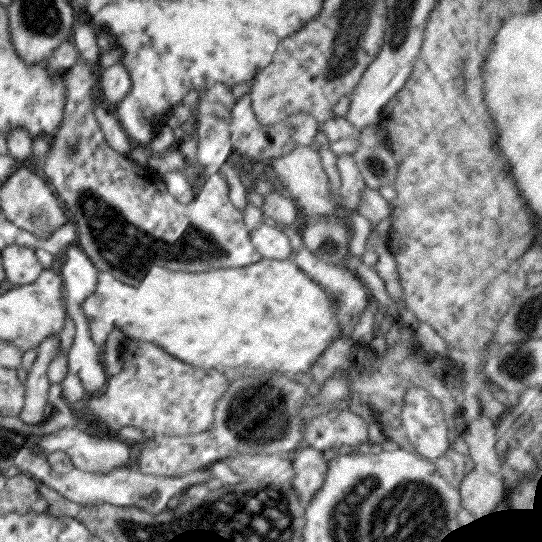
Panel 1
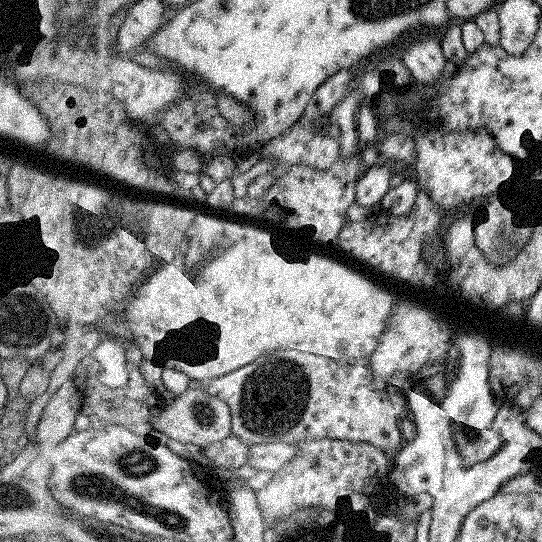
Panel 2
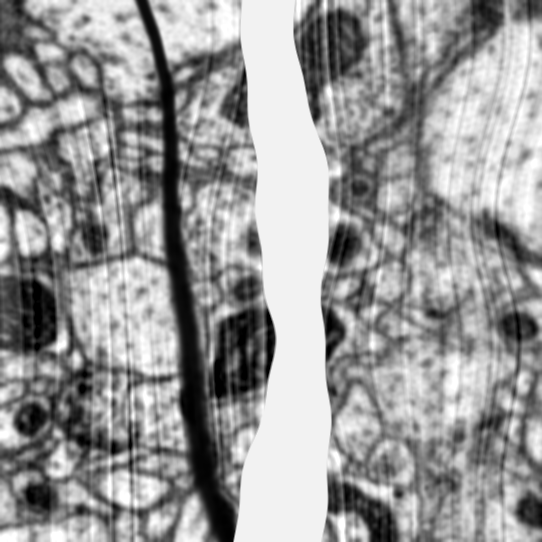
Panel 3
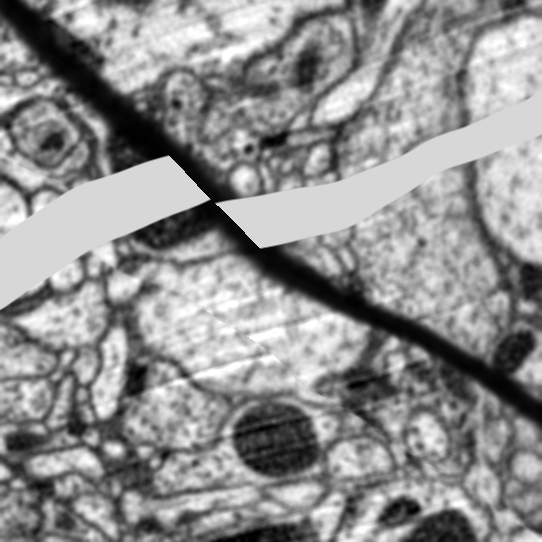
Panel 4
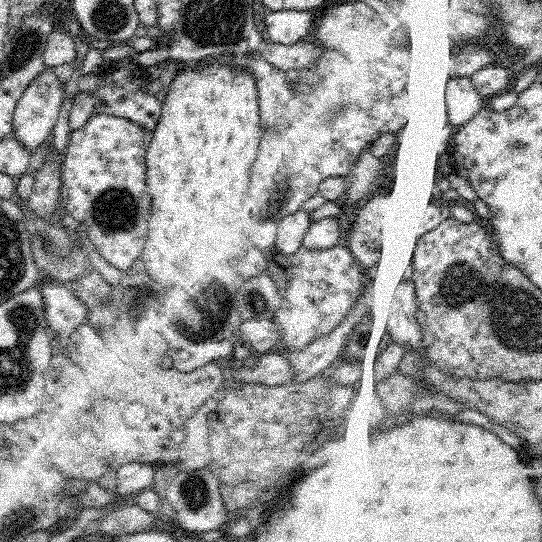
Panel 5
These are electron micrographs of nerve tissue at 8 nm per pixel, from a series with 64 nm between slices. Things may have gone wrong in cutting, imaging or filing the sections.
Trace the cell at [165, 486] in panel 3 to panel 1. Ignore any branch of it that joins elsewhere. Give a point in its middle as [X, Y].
[98, 455]

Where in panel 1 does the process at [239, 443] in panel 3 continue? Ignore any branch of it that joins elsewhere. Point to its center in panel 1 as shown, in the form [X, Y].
[309, 466]

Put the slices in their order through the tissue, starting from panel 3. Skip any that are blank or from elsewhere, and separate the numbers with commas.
3, 5, 1, 4, 2

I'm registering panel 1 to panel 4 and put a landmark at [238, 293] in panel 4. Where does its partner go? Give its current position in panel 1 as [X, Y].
[235, 297]

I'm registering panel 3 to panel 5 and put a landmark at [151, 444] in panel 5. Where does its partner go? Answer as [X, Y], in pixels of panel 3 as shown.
[467, 378]

